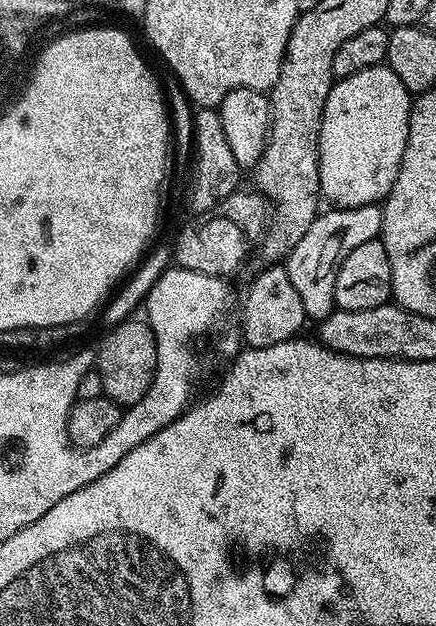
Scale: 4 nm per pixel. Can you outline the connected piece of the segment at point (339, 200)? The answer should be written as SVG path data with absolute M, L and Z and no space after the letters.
M386 65L332 82L319 134L319 190L328 204L336 208L382 204L403 160L412 102L412 92Z

